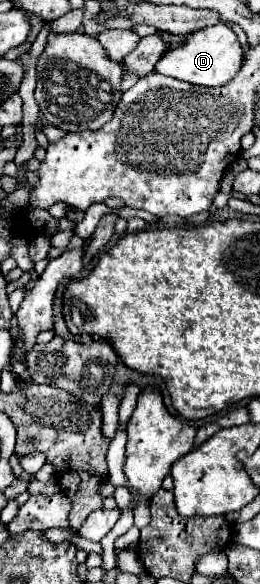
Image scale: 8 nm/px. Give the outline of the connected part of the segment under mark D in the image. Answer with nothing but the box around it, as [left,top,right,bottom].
[155,23,243,87]

